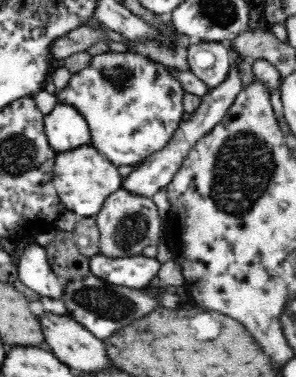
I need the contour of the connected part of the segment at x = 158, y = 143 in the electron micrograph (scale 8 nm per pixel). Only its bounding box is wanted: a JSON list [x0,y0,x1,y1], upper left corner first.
[55,53,185,167]

